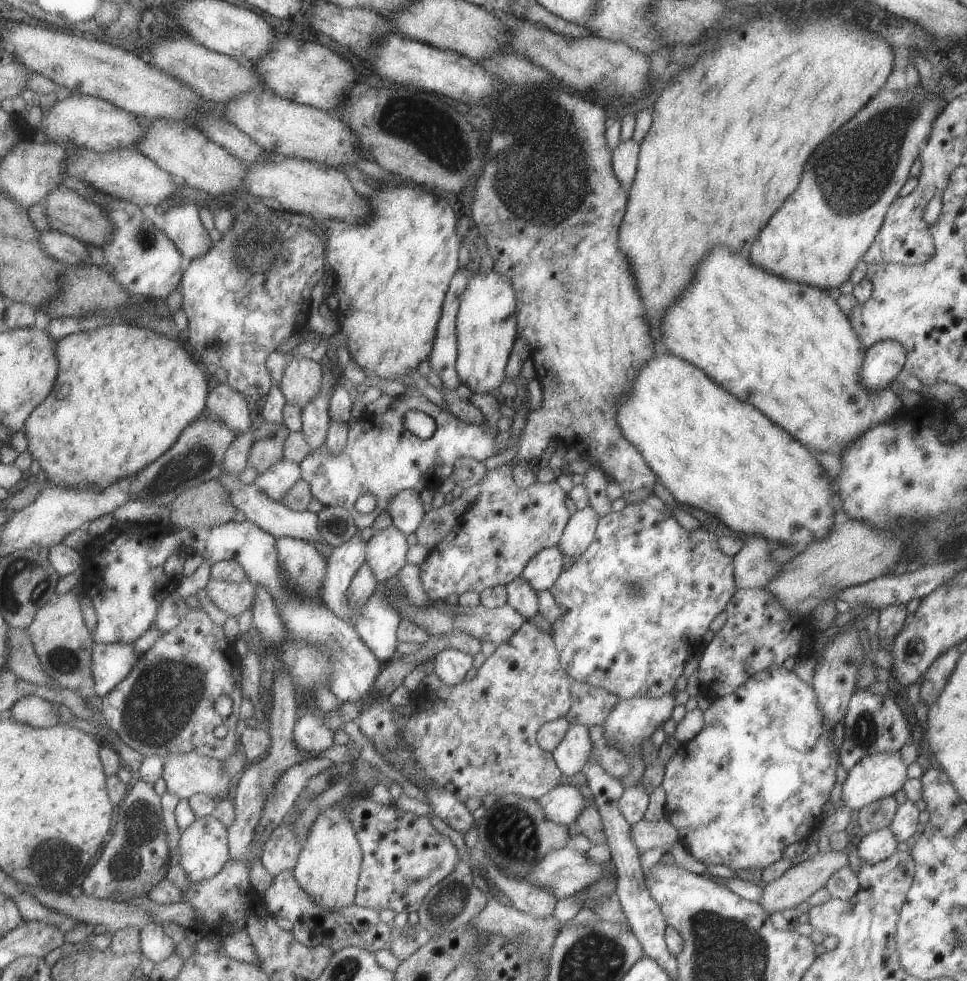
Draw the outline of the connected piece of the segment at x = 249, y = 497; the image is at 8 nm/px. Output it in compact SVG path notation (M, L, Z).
M224 472L220 479L232 490L233 502L237 505L238 510L245 514L246 519L253 521L257 526L270 532L277 538L295 537L296 539L310 542L321 551L321 554L324 555L328 561L330 560L330 556L335 550L335 547L330 545L324 539L318 513L310 511L294 511L287 505L268 497L262 490L257 488L257 485L245 485L240 478L240 474L227 474L227 472Z

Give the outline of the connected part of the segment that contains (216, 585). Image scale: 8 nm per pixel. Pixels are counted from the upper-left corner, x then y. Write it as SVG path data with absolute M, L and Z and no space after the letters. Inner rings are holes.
M210 578L205 588L209 599L222 608L227 615L237 618L245 610L249 608L253 610L257 589L249 579L244 583L230 583L226 580Z

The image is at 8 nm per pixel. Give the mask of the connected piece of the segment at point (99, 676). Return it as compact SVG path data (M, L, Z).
M97 643L94 647L92 659L98 695L102 698L108 695L119 683L123 683L132 674L132 670L140 662L143 654L145 653L137 652L135 646L129 643Z

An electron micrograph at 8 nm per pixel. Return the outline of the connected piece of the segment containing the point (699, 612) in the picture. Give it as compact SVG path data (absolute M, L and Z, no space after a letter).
M651 495L638 503L626 504L619 511L610 510L607 514L601 515L598 518L594 537L591 544L587 546L587 550L579 558L576 558L570 568L562 572L555 584L548 590L561 609L559 618L552 624L552 639L554 640L555 648L558 650L560 663L565 668L571 681L604 688L607 692L618 696L620 699L633 697L657 698L665 693L673 693L675 680L677 680L678 676L681 676L685 662L698 648L709 623L717 614L724 611L726 602L737 590L733 578L733 559L721 553L716 546L719 534L721 535L722 533L716 532L713 534L710 531L705 531L701 526L694 532L682 528L656 495Z

